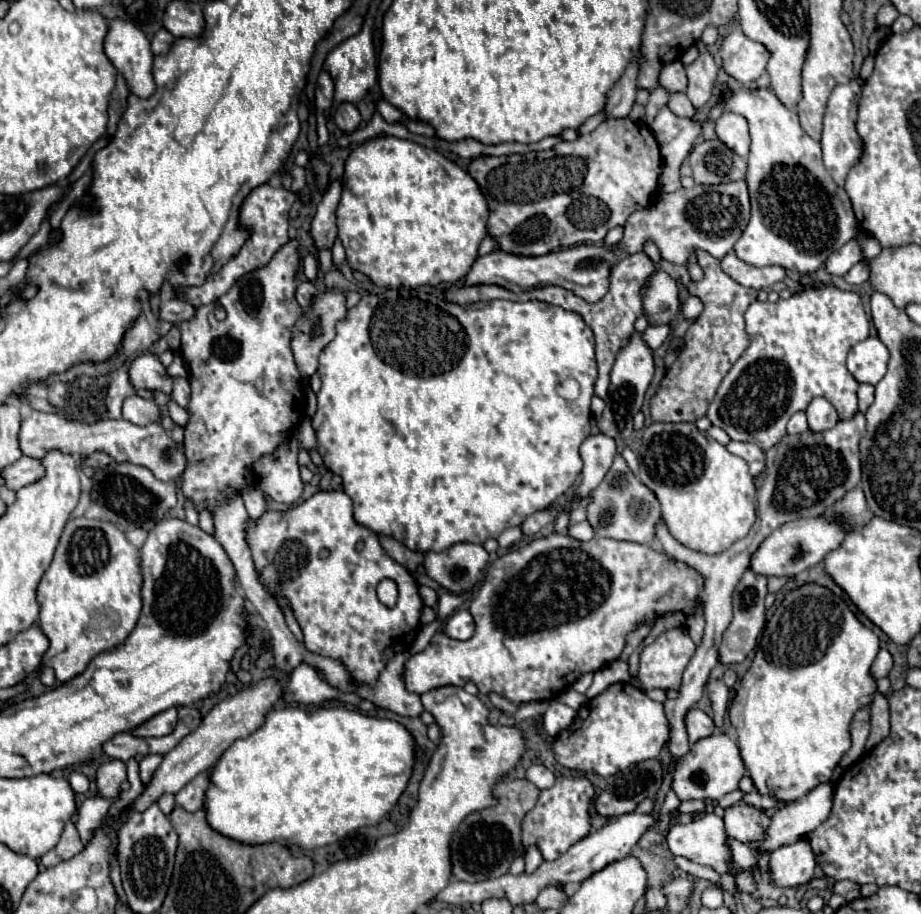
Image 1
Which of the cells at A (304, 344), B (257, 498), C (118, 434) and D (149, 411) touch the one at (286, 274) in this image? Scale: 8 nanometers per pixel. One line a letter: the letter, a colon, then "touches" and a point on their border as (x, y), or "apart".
A: touches (291, 346)
B: touches (247, 485)
C: touches (186, 459)
D: apart

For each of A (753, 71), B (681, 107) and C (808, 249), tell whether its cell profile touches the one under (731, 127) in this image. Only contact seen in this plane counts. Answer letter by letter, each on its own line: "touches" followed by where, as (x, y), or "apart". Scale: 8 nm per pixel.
A: apart
B: apart
C: touches (747, 123)

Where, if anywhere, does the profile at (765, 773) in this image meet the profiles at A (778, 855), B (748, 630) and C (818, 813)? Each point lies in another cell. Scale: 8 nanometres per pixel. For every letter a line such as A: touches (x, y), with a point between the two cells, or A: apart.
A: apart
B: touches (760, 636)
C: touches (805, 794)

